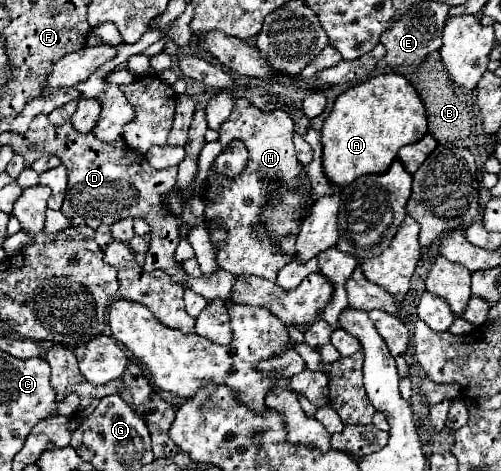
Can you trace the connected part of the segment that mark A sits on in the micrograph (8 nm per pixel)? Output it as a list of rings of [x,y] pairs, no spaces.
[[[378,74],[342,92],[326,116],[322,126],[324,174],[330,182],[346,186],[362,174],[386,172],[396,160],[396,152],[426,132],[426,110],[414,86],[402,74]]]

